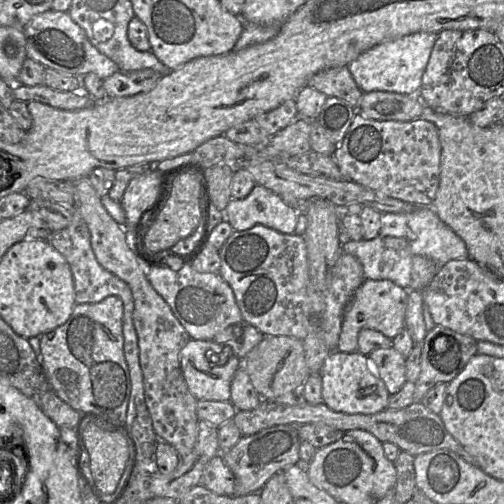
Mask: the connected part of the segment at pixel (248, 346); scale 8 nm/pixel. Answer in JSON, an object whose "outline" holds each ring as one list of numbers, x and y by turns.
{"outline":[[241,321,218,332,213,341,231,347,234,354,243,361,263,338,264,335,256,327]]}

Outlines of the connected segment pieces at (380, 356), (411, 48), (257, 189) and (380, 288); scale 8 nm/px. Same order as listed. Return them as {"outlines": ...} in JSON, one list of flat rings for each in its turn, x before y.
{"outlines":[[[394,347,381,348,368,355,374,371,385,383,390,395,398,393,407,382,406,358]],[[418,32,382,42,363,52,348,64,358,87,365,93,387,91,406,95,418,95,422,76,427,67,437,34]],[[256,184,245,198,229,201,224,217,234,231,261,224,283,234,293,234,298,212,279,195]],[[365,279,345,309,336,350,344,353,357,352,358,335,362,329,373,329,394,339,405,328,408,291,391,280]]]}

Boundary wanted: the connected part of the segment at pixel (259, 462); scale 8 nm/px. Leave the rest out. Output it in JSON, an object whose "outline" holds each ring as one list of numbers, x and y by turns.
{"outline":[[276,425,249,436,242,436,229,451,221,453,225,464,235,477,233,496,259,493,275,474,299,464,300,439,290,425]]}

